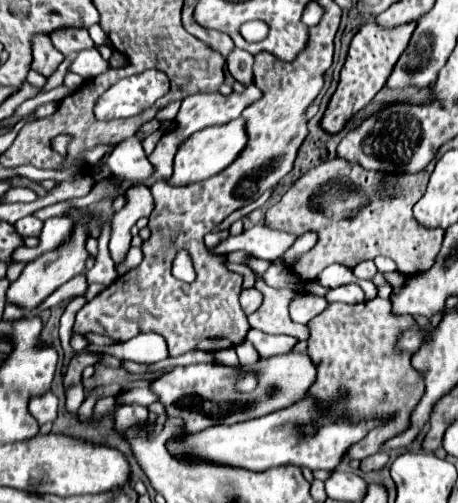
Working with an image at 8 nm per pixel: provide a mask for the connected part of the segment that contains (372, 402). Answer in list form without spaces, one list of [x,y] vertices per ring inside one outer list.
[[[374,298],[360,304],[330,302],[328,308],[306,326],[310,330],[306,352],[312,362],[316,362],[316,382],[304,398],[316,398],[316,404],[324,404],[342,396],[350,422],[360,422],[358,418],[352,418],[350,412],[354,416],[372,412],[376,420],[384,418],[384,424],[372,428],[364,440],[356,442],[356,446],[350,446],[348,454],[344,454],[344,462],[376,454],[388,438],[408,426],[410,412],[424,392],[424,380],[410,366],[408,352],[400,348],[400,334],[412,330],[416,320],[392,314],[390,300]]]

